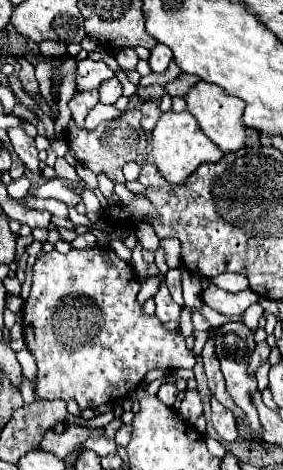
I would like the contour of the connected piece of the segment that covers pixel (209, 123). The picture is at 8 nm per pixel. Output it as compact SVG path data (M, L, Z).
M198 82L198 86L194 86L194 90L190 90L190 94L186 94L186 106L188 112L198 120L198 126L202 128L202 132L224 152L236 152L244 146L246 140L246 128L242 124L242 112L244 112L244 102L240 98L234 98L230 94L226 94L226 90L222 90L216 84L210 82Z

